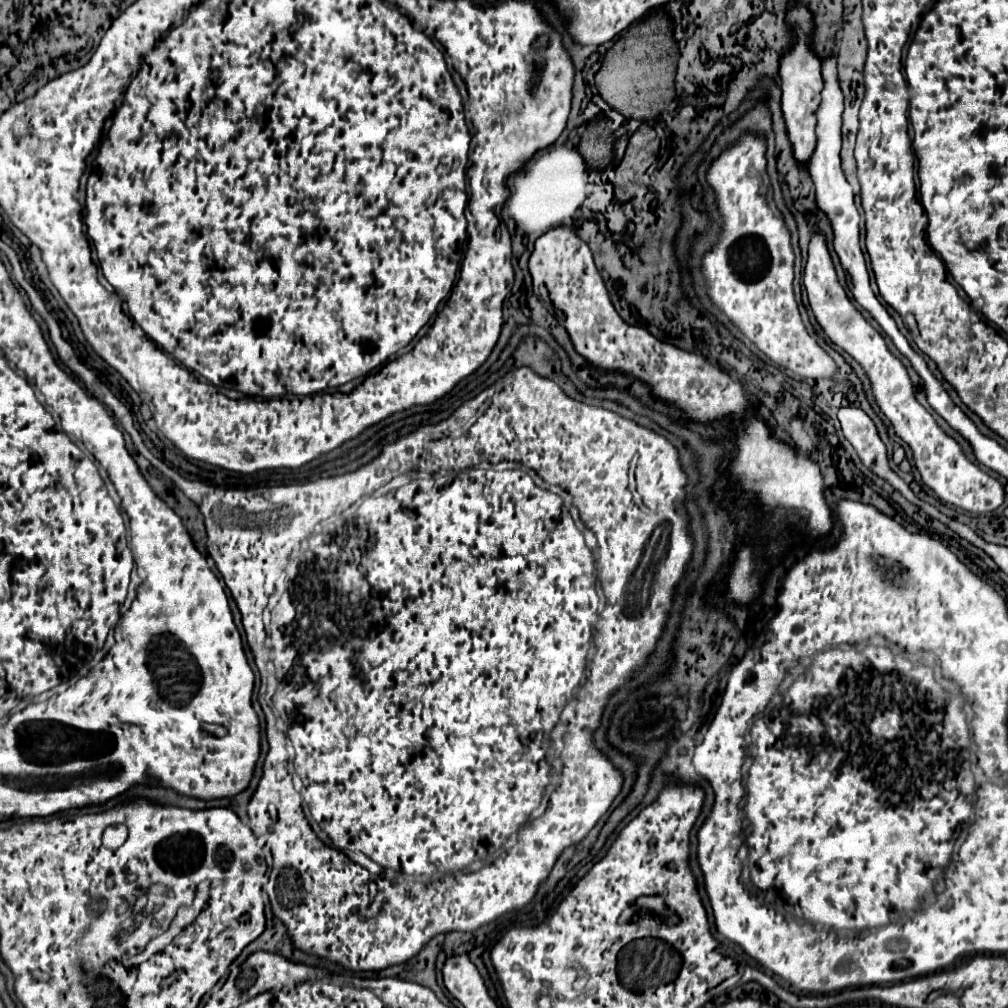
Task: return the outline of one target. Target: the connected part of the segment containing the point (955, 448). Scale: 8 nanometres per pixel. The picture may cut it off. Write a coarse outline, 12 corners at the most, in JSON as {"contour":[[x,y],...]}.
{"contour":[[812,232],[804,286],[824,334],[866,370],[922,482],[974,514],[1004,486],[916,400],[906,366],[838,282]]}

